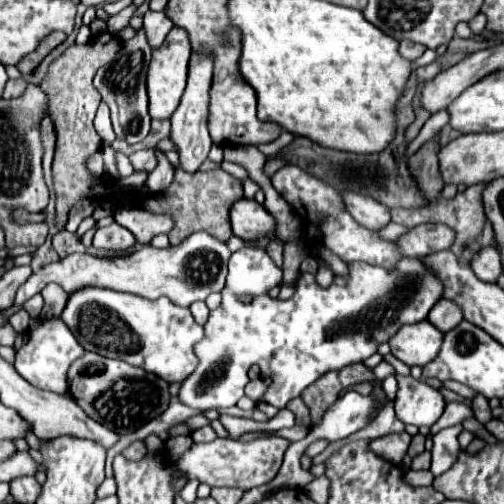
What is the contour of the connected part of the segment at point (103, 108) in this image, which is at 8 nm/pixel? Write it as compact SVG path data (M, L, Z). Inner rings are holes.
M104 102L100 104L100 108L96 112L94 128L96 128L96 132L98 132L98 136L102 138L104 144L112 144L112 140L116 138L114 130L112 130L112 124L110 124L110 110L108 110L108 106Z

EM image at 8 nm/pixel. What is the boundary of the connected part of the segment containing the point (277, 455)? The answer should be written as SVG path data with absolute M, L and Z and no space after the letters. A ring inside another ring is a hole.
M260 436L248 442L216 438L208 444L194 444L188 452L184 452L178 460L178 470L188 474L188 478L196 478L210 486L228 486L250 490L262 484L268 484L280 470L282 458L290 440L280 436Z

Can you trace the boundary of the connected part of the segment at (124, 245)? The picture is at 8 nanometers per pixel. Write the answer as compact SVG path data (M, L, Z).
M110 224L96 230L94 246L96 248L108 248L108 250L128 250L136 244L136 238L130 230L126 230L120 224Z

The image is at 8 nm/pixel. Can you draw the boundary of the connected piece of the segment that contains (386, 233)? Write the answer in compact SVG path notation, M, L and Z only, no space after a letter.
M388 224L384 230L380 230L380 238L384 238L384 240L392 240L392 242L396 242L402 234L406 234L408 232L408 228L404 228L404 226L400 226L400 224Z

